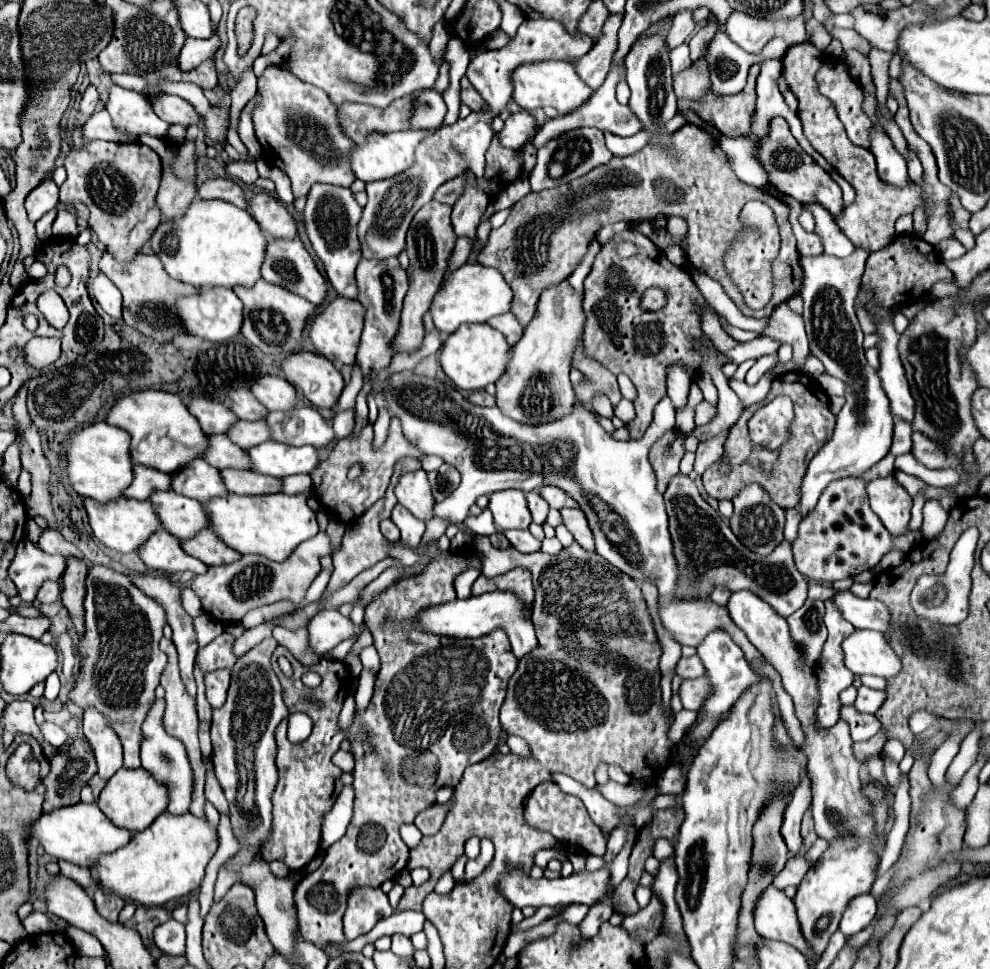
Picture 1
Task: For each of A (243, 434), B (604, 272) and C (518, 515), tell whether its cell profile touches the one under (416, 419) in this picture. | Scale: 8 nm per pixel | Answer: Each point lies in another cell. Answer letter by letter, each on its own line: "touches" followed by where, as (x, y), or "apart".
A: apart
B: touches (650, 421)
C: touches (508, 490)

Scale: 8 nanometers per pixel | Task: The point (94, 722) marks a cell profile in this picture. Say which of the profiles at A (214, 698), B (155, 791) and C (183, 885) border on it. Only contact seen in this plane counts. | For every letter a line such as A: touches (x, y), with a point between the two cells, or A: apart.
A: apart
B: touches (115, 773)
C: apart

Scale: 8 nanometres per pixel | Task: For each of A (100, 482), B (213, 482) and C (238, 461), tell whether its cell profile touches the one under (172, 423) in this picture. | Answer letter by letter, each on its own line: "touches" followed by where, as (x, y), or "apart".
A: touches (128, 434)
B: touches (186, 465)
C: touches (206, 448)

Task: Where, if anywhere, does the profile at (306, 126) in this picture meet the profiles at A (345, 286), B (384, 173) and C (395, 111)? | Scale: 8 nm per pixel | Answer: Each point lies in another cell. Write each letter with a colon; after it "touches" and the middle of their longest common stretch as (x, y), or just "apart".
A: touches (326, 182)
B: touches (350, 163)
C: touches (343, 130)

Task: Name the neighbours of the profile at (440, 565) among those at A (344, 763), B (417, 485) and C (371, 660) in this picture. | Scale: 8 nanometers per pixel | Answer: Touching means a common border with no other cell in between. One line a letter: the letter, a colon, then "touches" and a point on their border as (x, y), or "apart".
A: touches (353, 760)
B: apart
C: touches (378, 657)

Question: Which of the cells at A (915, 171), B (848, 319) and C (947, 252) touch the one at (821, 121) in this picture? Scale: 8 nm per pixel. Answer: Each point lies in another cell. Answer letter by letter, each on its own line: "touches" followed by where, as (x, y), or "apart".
A: touches (921, 165)
B: touches (864, 248)
C: touches (944, 239)

